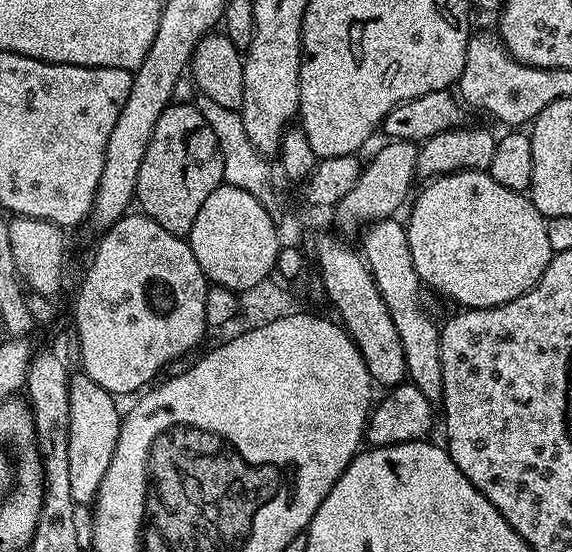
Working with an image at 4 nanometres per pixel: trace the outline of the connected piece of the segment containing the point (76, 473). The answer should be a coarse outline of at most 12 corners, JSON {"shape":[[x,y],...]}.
{"shape":[[73,373],[69,481],[77,507],[96,501],[118,448],[121,411]]}

